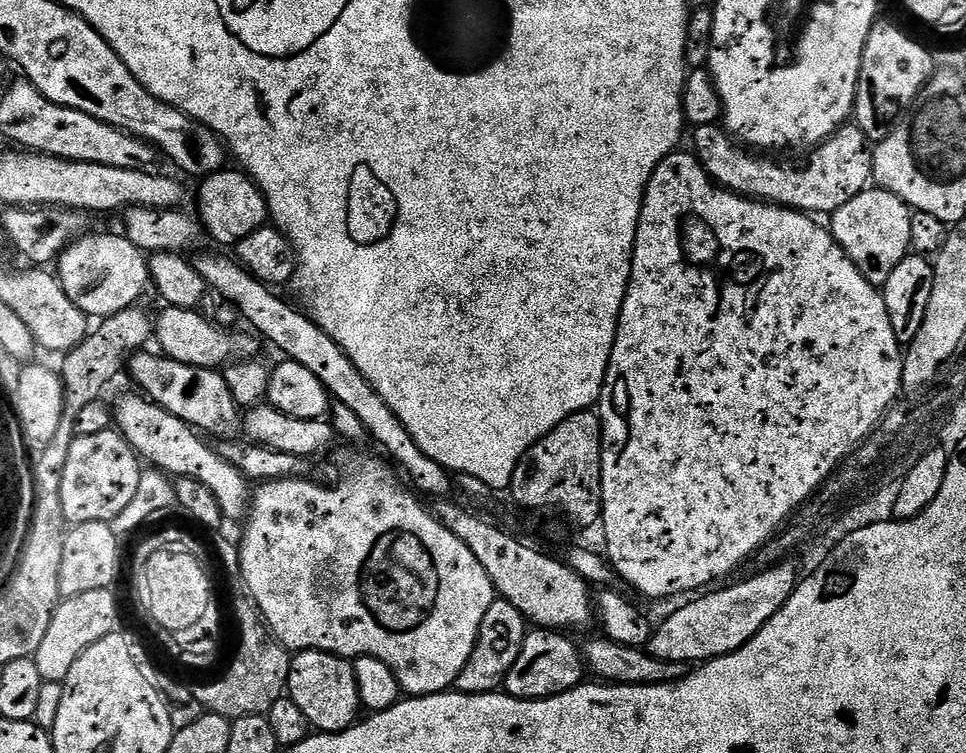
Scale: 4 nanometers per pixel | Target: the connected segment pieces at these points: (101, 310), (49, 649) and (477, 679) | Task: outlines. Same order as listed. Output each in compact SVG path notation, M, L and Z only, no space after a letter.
M96 232L73 242L58 261L58 279L66 294L89 318L107 318L133 307L150 284L148 260L127 236Z
M112 588L89 590L86 594L78 594L61 599L54 610L54 618L50 618L50 627L42 637L42 646L38 646L35 662L38 674L42 674L44 681L63 682L70 674L70 666L78 662L78 658L94 642L106 638L117 631L116 619L120 616L120 608L116 605L115 591Z
M501 598L496 599L490 610L486 610L486 618L482 618L476 648L470 654L470 662L466 662L462 674L457 678L455 687L470 694L497 691L503 685L506 674L510 674L510 666L514 666L514 661L518 659L522 642L528 637L529 631L530 624L517 607Z

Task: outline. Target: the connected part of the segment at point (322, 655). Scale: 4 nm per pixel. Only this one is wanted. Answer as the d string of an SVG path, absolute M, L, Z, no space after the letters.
M306 650L295 653L292 656L286 692L294 702L298 702L309 725L320 734L345 732L357 723L359 716L356 715L362 712L353 661L329 652Z

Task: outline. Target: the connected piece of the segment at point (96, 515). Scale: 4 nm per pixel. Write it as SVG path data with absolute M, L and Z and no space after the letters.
M109 430L102 434L77 436L70 446L70 455L66 457L66 470L60 472L62 514L65 520L69 525L75 526L82 522L111 522L118 518L137 493L141 471L141 457L137 456L136 451L128 445L128 441L120 435L119 431Z

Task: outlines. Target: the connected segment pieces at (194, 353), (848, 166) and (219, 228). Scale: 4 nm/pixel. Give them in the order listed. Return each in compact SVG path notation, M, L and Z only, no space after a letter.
M168 306L163 310L165 312L155 321L154 336L157 341L160 339L159 351L165 356L199 368L219 369L237 358L252 358L257 355L255 352L259 350L261 341L255 335L252 337L243 336L240 332L227 332L226 329L211 324L206 317L199 316L199 311L191 308Z
M849 122L840 128L829 140L817 144L815 148L807 153L808 161L791 160L791 155L780 154L775 160L772 154L757 154L752 150L745 150L719 123L707 124L692 128L691 151L694 153L701 166L712 183L728 189L729 192L737 192L740 196L746 196L753 200L763 200L770 204L778 204L782 208L795 208L798 212L805 214L817 214L825 212L831 214L846 206L850 198L862 194L873 183L872 178L872 154L868 136L855 123Z
M225 170L223 172L215 172L213 176L203 177L199 181L200 193L196 196L196 208L198 219L204 226L205 233L209 237L213 236L220 244L229 244L235 246L239 244L242 238L246 238L254 231L255 228L263 228L269 223L270 217L268 215L268 203L261 192L260 187L256 185L256 181L251 176L245 174L243 171Z

